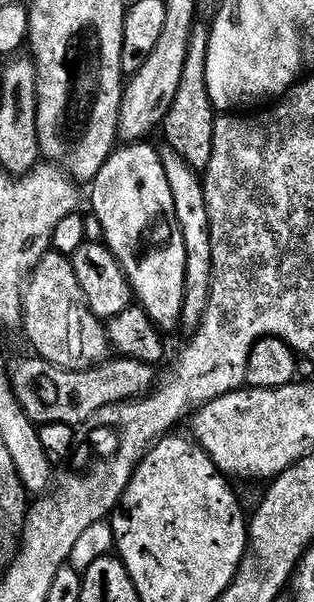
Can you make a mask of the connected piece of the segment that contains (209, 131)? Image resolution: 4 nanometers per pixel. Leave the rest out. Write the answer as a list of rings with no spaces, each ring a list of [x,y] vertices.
[[[196,24],[192,27],[178,90],[168,105],[168,114],[162,123],[162,131],[164,130],[165,136],[168,137],[167,145],[197,172],[203,172],[208,167],[214,144],[214,124],[218,117],[217,111],[212,108],[210,92],[206,88],[209,27],[201,25],[204,24]]]

